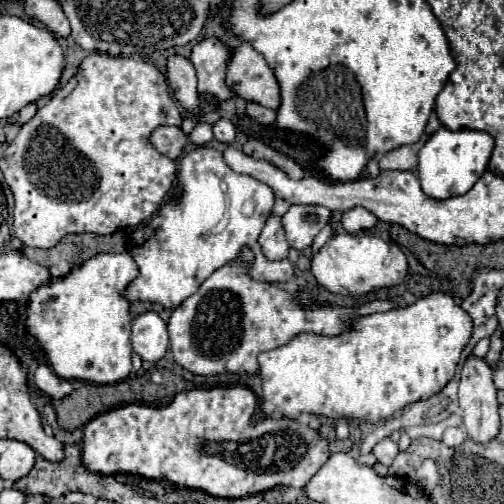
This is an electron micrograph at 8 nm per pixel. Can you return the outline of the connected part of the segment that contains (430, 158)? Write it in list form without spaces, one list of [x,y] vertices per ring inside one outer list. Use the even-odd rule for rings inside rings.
[[[440,126],[418,154],[418,178],[424,194],[436,200],[466,194],[482,172],[488,168],[488,160],[494,148],[494,140],[488,132],[480,130],[448,130]]]

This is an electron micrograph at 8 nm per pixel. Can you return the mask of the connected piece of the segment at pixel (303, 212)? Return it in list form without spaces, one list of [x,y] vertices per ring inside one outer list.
[[[290,206],[282,216],[282,228],[288,244],[296,250],[306,250],[314,236],[328,222],[330,210],[324,206]]]

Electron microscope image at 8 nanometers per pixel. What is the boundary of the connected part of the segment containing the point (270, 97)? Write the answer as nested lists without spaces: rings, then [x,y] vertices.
[[[250,44],[232,46],[226,84],[238,98],[258,102],[270,110],[278,110],[280,106],[280,88],[274,72]]]

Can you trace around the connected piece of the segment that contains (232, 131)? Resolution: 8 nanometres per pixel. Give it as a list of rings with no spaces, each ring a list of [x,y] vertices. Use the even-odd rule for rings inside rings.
[[[220,118],[216,124],[212,124],[212,132],[214,132],[214,138],[224,144],[232,144],[236,138],[236,128],[226,118]]]

